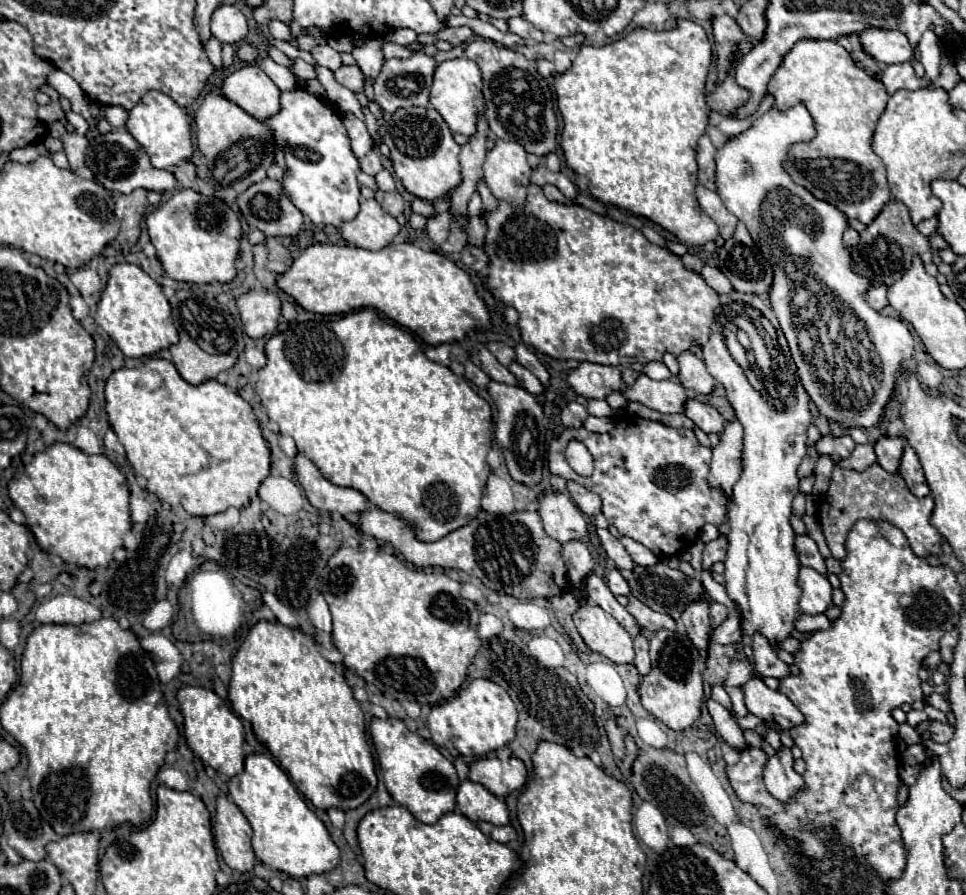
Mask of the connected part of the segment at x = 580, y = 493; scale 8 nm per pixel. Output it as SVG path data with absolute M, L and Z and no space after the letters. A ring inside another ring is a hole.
M568 481L566 483L566 489L570 493L570 497L574 499L574 503L578 505L578 509L586 515L596 515L600 513L600 497L592 491L588 491L586 487L574 483L574 481Z

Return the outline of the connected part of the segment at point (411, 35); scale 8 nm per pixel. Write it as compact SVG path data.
M396 29L388 35L388 41L398 43L398 45L410 45L410 43L418 41L418 35L412 29Z

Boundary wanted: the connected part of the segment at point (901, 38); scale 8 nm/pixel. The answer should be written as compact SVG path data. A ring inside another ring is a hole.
M864 29L858 33L862 49L882 65L904 63L912 59L912 47L904 33L888 29Z

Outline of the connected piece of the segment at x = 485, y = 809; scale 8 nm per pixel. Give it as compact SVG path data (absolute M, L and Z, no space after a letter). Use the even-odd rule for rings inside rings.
M470 779L462 781L456 795L456 805L470 821L488 821L492 825L508 825L506 803L494 797L486 787L472 783Z

